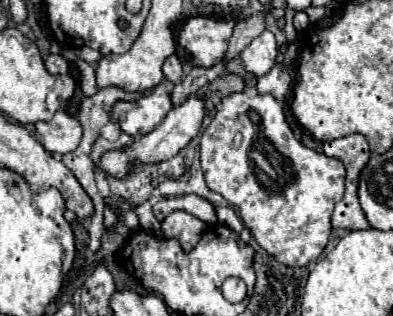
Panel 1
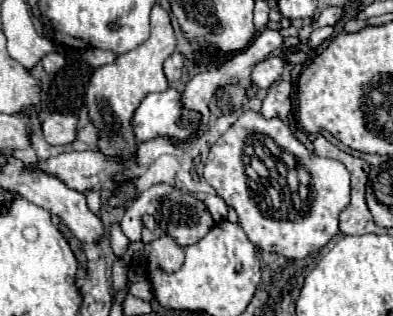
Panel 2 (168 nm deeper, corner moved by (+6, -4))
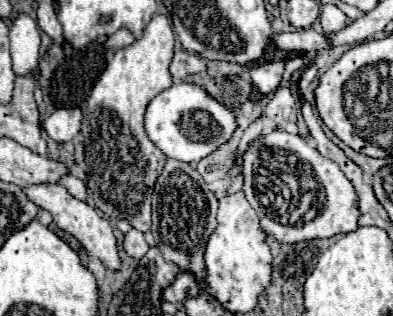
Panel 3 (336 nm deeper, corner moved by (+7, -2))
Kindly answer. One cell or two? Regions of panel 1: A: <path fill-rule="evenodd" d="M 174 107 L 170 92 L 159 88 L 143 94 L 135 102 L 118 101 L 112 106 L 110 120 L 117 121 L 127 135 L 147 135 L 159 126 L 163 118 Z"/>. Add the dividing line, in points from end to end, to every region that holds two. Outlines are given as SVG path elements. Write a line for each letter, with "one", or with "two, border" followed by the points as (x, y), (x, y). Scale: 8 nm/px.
A: one

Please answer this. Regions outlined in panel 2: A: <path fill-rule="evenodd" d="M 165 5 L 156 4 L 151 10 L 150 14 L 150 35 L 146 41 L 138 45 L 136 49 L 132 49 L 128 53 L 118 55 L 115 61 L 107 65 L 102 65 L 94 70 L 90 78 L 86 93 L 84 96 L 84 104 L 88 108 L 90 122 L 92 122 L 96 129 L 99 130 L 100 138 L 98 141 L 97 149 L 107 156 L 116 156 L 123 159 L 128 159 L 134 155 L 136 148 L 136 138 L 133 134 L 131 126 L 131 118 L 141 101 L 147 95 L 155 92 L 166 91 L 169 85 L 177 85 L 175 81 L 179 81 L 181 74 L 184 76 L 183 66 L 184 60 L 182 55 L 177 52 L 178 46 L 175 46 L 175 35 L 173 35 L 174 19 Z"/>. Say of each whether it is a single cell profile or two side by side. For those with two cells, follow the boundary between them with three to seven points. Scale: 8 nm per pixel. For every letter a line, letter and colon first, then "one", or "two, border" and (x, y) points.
A: two, border (176, 51), (162, 63), (162, 73), (169, 84)

